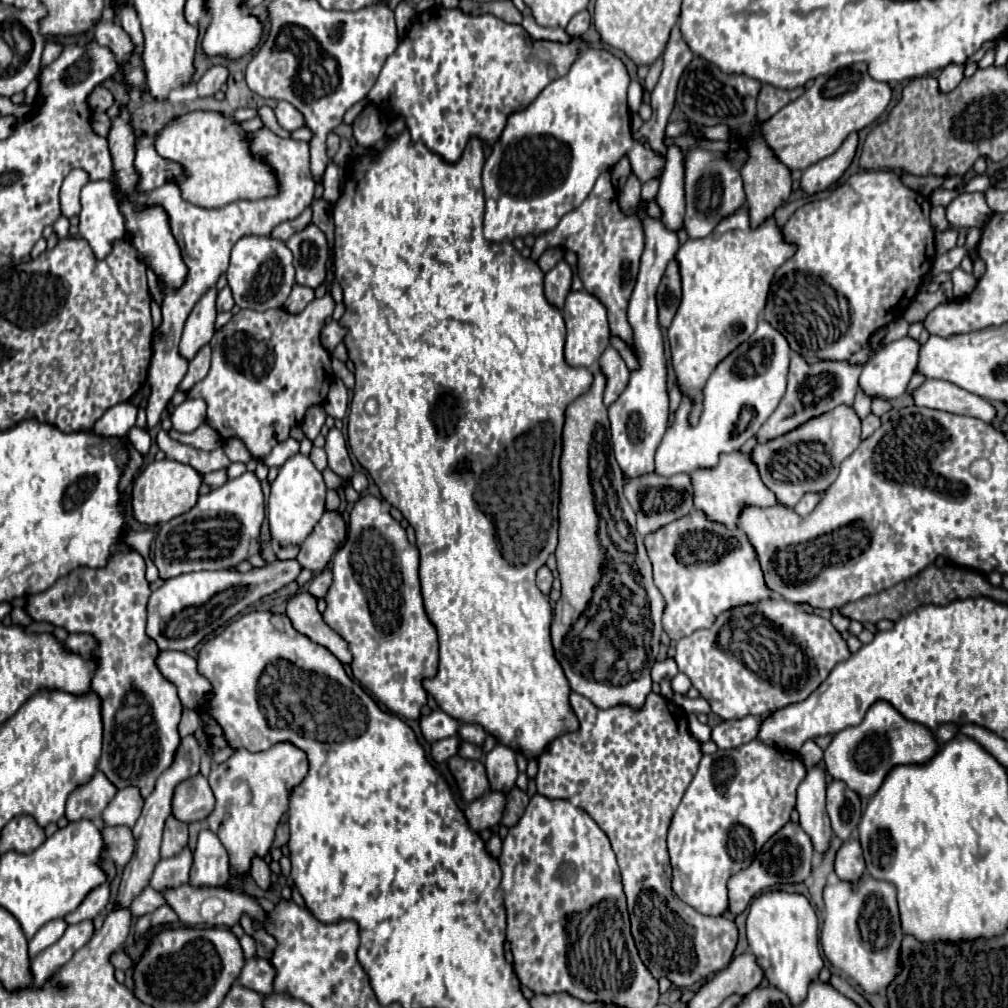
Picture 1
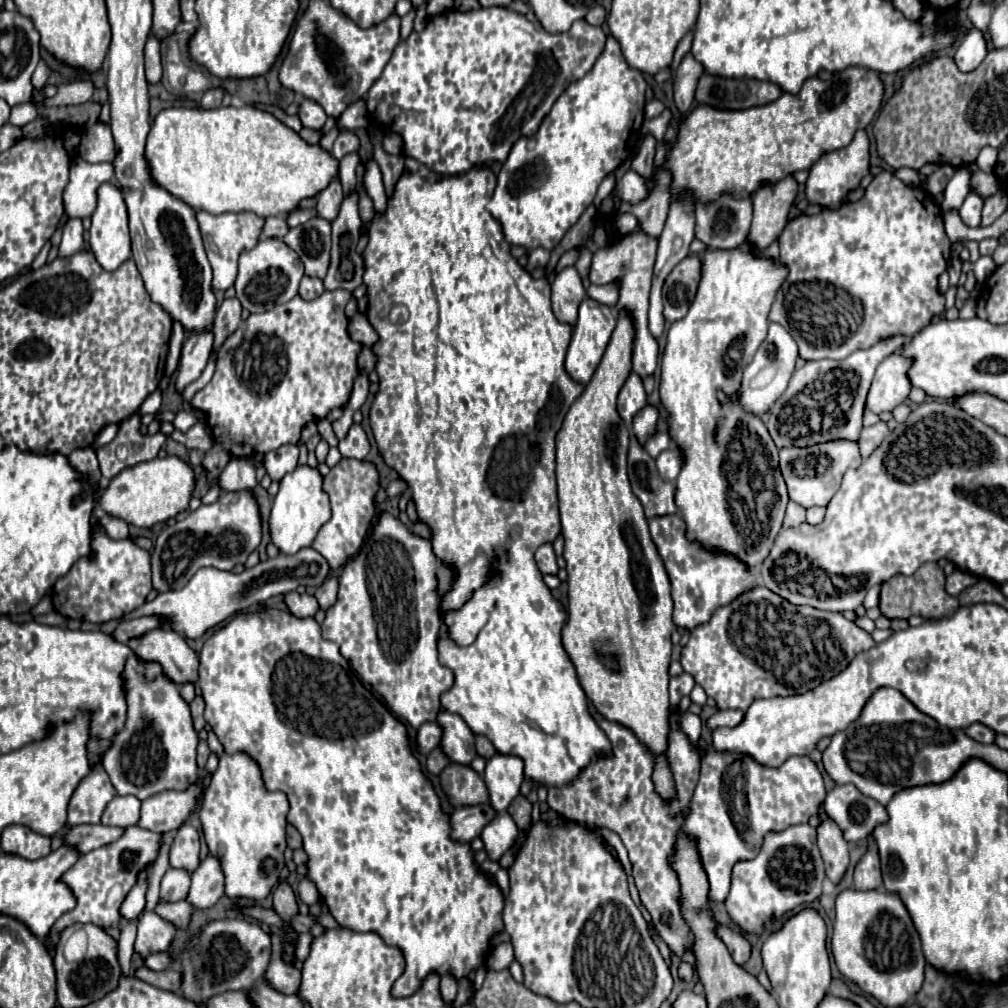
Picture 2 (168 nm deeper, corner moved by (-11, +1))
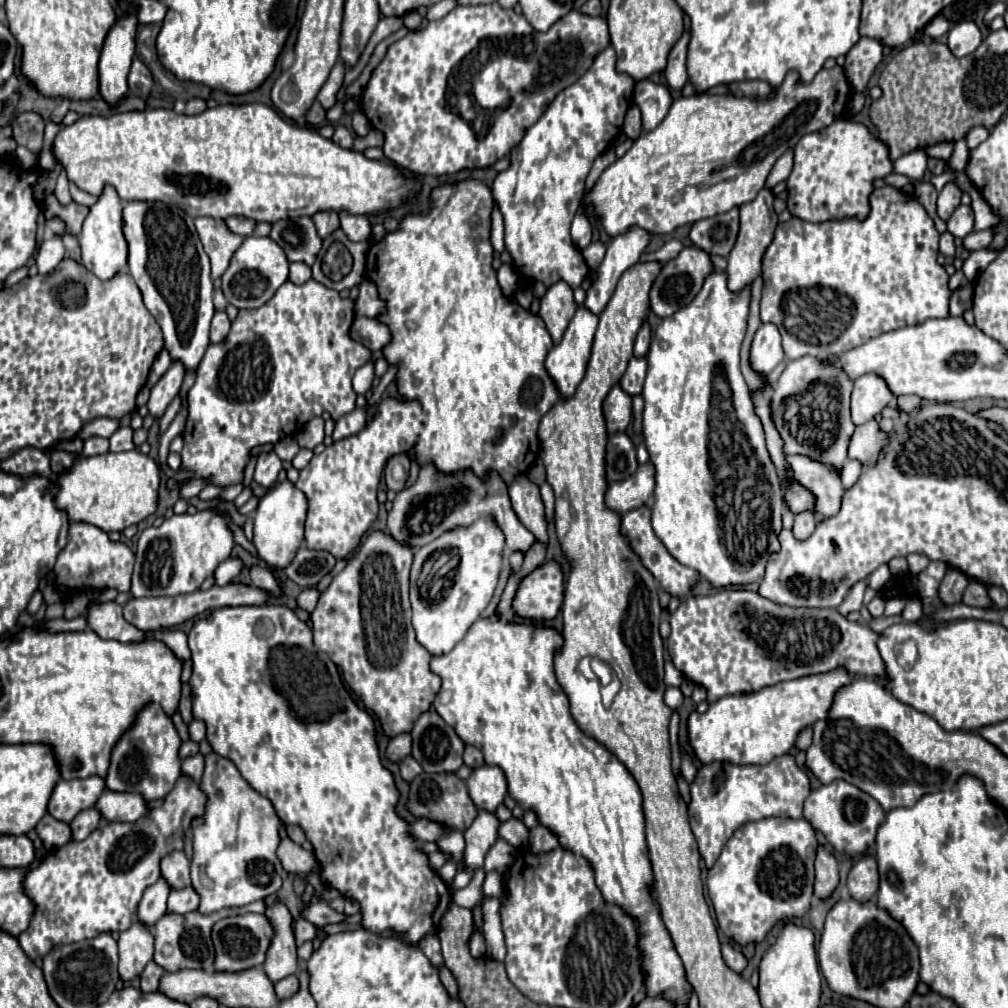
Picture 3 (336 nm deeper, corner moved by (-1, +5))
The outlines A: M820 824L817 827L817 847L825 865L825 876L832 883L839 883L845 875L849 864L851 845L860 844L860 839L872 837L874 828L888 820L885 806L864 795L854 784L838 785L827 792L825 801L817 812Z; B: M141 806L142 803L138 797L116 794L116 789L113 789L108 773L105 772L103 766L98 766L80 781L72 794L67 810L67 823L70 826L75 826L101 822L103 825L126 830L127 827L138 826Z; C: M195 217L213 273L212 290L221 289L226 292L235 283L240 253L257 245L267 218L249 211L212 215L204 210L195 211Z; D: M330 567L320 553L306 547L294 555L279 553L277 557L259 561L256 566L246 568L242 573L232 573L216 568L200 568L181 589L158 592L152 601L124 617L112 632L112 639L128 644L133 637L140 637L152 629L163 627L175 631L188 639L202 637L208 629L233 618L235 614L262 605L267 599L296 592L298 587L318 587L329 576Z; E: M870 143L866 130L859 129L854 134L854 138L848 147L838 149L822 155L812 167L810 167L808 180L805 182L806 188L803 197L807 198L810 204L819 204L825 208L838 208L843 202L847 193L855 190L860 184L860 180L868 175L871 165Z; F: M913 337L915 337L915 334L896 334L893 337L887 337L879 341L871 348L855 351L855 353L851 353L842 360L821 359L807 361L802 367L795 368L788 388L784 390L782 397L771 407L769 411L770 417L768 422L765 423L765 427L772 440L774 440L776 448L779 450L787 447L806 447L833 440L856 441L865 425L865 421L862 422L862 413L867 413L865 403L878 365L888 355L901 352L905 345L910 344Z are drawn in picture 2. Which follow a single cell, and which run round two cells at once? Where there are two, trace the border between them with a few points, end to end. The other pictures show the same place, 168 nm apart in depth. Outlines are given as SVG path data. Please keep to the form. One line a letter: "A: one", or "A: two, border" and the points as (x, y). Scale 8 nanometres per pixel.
A: two, border (823, 803), (824, 811), (839, 826), (843, 837), (850, 845)
B: two, border (117, 794), (107, 803), (101, 814), (101, 821)
C: one
D: two, border (124, 620), (130, 617), (156, 616), (163, 626)
E: one
F: one

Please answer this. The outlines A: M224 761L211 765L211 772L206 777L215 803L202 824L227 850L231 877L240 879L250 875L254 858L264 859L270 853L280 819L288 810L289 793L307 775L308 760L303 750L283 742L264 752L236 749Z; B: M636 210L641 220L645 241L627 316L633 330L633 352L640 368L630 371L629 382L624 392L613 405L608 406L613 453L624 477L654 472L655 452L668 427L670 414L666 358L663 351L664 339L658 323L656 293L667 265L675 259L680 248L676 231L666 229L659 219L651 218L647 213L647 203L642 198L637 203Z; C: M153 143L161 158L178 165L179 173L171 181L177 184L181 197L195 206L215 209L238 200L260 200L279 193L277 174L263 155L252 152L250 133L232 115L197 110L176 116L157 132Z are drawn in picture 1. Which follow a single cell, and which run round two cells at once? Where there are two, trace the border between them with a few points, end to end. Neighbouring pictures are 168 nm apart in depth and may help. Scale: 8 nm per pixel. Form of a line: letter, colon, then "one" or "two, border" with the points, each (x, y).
A: one
B: one
C: one

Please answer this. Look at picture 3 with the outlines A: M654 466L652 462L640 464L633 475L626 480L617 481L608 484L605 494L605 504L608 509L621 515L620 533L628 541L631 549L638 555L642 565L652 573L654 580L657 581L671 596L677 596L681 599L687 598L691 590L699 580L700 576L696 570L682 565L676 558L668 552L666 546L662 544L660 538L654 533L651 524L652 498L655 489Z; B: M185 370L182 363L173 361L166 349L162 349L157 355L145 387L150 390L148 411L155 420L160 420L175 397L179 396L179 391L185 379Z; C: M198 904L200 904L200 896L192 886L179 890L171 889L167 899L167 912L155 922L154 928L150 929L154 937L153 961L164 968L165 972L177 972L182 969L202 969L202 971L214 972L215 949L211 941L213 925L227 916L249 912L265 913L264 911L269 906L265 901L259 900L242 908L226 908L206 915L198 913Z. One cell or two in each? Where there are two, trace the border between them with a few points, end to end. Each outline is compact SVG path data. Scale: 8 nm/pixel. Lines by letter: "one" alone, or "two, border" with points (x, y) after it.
A: two, border (649, 505), (643, 504), (621, 515)
B: two, border (173, 361), (151, 387), (151, 390)
C: two, border (196, 910), (184, 913), (167, 912)

